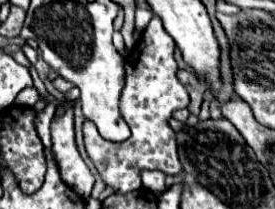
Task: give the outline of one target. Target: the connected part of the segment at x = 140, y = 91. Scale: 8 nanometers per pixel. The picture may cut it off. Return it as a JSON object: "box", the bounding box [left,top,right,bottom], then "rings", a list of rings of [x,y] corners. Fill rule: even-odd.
{"box":[82,17,190,193],"rings":[[[152,17],[146,31],[138,39],[138,45],[134,51],[126,57],[126,85],[120,95],[120,115],[128,123],[132,135],[122,141],[106,141],[100,137],[98,129],[90,119],[84,119],[82,131],[84,131],[84,145],[90,161],[96,165],[102,181],[114,189],[116,193],[130,193],[138,191],[142,187],[140,173],[144,169],[158,169],[166,175],[178,175],[182,171],[180,159],[178,159],[178,143],[176,133],[168,125],[174,111],[188,107],[190,97],[184,89],[184,85],[176,79],[178,65],[174,61],[174,39],[164,31],[162,21],[158,17]]]}

